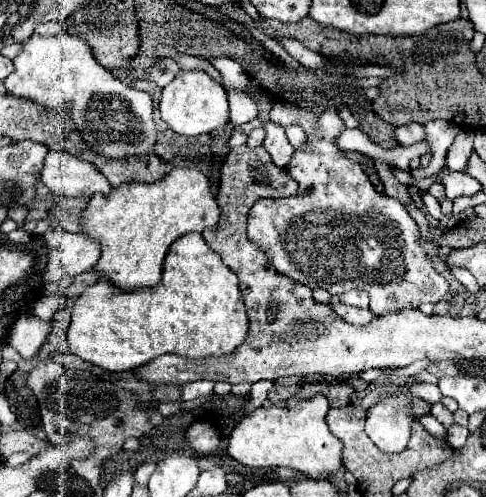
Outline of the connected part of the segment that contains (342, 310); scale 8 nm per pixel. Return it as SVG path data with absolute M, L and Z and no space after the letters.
M335 303L331 305L333 311L345 321L345 323L351 323L351 325L367 325L371 323L371 319L375 317L369 309L359 309L359 307L351 307L351 305L343 305L343 303Z

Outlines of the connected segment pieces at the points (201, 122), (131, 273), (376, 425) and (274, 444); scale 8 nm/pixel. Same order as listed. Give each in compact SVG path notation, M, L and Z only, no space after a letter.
M179 71L177 77L163 87L161 101L159 101L161 119L179 135L197 137L203 133L211 133L221 129L229 121L229 107L227 107L227 93L225 89L213 81L205 71Z
M175 167L155 183L125 183L109 195L93 195L83 215L83 233L97 239L103 249L95 271L121 289L141 289L161 281L163 257L177 237L215 227L219 215L221 209L211 195L209 179L195 167Z
M405 391L397 397L385 397L367 411L365 433L383 453L401 453L411 437L413 415L407 413L411 393Z
M315 395L311 399L303 399L299 401L293 409L287 407L259 407L255 409L249 417L245 417L231 433L229 439L229 449L227 453L247 465L247 467L289 467L295 469L303 475L309 475L313 479L325 479L325 477L335 477L339 469L343 469L343 445L341 441L329 431L329 425L325 421L329 411L329 403L323 395Z

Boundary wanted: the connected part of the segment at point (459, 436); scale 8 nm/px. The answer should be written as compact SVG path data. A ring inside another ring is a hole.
M451 425L447 429L447 443L453 447L453 449L459 449L463 447L469 437L469 429L467 427L461 427L461 425Z

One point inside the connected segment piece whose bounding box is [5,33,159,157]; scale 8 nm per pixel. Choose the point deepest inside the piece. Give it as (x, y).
(114, 119)

